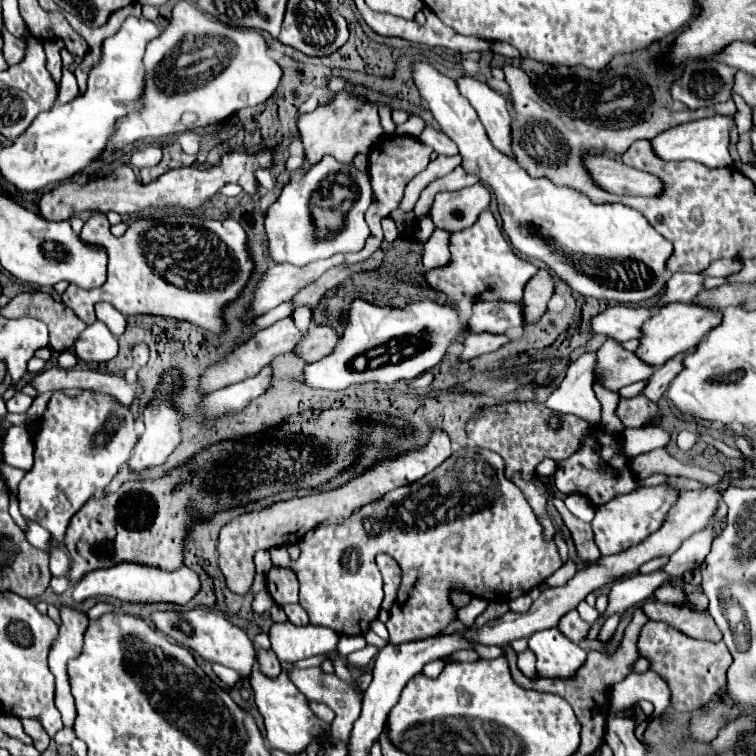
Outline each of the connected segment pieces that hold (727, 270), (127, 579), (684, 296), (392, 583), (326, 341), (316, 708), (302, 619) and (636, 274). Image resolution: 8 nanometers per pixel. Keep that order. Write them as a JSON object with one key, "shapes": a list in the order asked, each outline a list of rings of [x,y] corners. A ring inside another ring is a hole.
{"shapes":[[[[721,259],[713,262],[702,272],[705,277],[728,277],[730,274],[739,272],[742,263],[738,259]]],[[[118,564],[114,568],[94,570],[88,576],[84,576],[76,584],[72,598],[74,598],[74,602],[84,602],[88,598],[114,596],[114,598],[118,598],[122,602],[130,602],[130,604],[160,604],[160,602],[166,602],[166,604],[184,606],[198,590],[200,590],[198,574],[194,574],[188,568],[178,568],[174,572],[166,572],[166,570],[138,566],[138,564]]],[[[676,272],[668,280],[664,292],[658,296],[652,310],[662,308],[662,304],[670,304],[670,302],[690,302],[702,290],[702,280],[704,280],[702,274],[680,274],[680,272]]],[[[378,554],[376,556],[376,564],[378,564],[378,568],[382,572],[382,578],[384,578],[384,594],[386,596],[384,596],[382,608],[386,612],[390,612],[390,608],[392,608],[392,604],[396,600],[398,588],[400,588],[400,576],[402,576],[402,572],[400,572],[398,562],[392,556],[388,556],[388,554]]],[[[312,326],[310,332],[296,344],[294,352],[304,362],[316,362],[338,344],[340,336],[328,326]]],[[[310,702],[310,708],[316,714],[318,718],[320,718],[323,721],[333,721],[335,718],[335,713],[333,710],[328,707],[324,703],[319,703],[319,702]]],[[[286,604],[286,606],[282,606],[282,610],[286,612],[286,616],[292,624],[296,624],[296,626],[306,626],[308,624],[308,614],[300,604]]],[[[416,64],[416,66],[414,66],[414,82],[416,82],[416,86],[418,86],[422,98],[426,100],[430,112],[434,114],[436,122],[440,124],[442,132],[458,146],[460,156],[462,156],[462,166],[466,168],[466,172],[470,172],[472,176],[478,176],[480,182],[486,184],[486,186],[490,186],[490,190],[494,192],[494,196],[496,196],[496,200],[498,200],[498,212],[500,212],[500,218],[502,218],[502,228],[504,228],[504,232],[508,234],[512,246],[514,246],[522,256],[542,260],[562,282],[566,282],[574,292],[578,292],[578,294],[582,294],[582,296],[592,296],[592,298],[598,298],[598,300],[614,300],[614,302],[626,304],[626,302],[650,300],[650,298],[654,298],[654,296],[658,296],[658,294],[662,292],[662,288],[664,288],[662,270],[666,268],[666,260],[668,260],[668,256],[672,254],[672,244],[670,244],[664,236],[660,236],[658,232],[654,232],[654,228],[650,228],[650,222],[642,216],[642,212],[638,212],[638,210],[634,210],[634,208],[630,208],[630,206],[626,206],[626,204],[594,204],[584,192],[576,192],[576,190],[570,188],[570,186],[556,186],[556,184],[552,184],[552,180],[548,180],[548,178],[530,178],[530,174],[528,174],[524,168],[520,168],[516,160],[504,156],[502,152],[498,152],[498,150],[490,144],[490,140],[488,140],[488,136],[486,136],[486,132],[484,132],[484,128],[482,128],[482,124],[480,124],[480,120],[478,120],[474,108],[472,108],[470,102],[458,92],[458,86],[456,86],[454,80],[442,76],[442,74],[440,74],[438,70],[434,70],[430,64]]]]}

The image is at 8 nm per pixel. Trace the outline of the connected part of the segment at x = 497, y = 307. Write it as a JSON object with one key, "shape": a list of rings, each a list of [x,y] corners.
{"shape":[[[478,302],[472,306],[472,316],[466,328],[470,334],[494,332],[494,334],[508,334],[510,338],[520,338],[524,328],[522,304]]]}

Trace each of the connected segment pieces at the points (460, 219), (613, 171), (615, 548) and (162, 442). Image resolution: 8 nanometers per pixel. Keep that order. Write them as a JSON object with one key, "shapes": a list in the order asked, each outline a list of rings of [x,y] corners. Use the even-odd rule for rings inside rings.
{"shapes":[[[[478,182],[470,188],[454,192],[438,192],[430,208],[430,218],[436,228],[446,232],[456,232],[470,228],[478,214],[490,204],[490,192]]],[[[586,154],[582,160],[594,184],[612,194],[628,196],[656,196],[662,190],[662,182],[642,170],[626,166],[620,158],[606,158],[602,154]]],[[[664,482],[652,488],[636,488],[634,492],[614,496],[610,502],[602,504],[602,508],[596,508],[592,530],[600,554],[612,556],[616,552],[624,552],[626,548],[632,548],[634,544],[646,540],[646,536],[650,536],[662,526],[662,522],[666,520],[666,512],[672,508],[672,504],[678,502],[680,494],[682,494],[680,488],[676,488],[670,482]]],[[[176,372],[168,374],[166,384],[160,386],[156,400],[148,408],[144,408],[146,430],[134,446],[132,458],[128,460],[128,470],[134,474],[142,474],[152,466],[162,466],[180,442],[180,416],[170,410],[168,402],[164,400],[164,396],[170,392],[172,376],[176,376]]]]}

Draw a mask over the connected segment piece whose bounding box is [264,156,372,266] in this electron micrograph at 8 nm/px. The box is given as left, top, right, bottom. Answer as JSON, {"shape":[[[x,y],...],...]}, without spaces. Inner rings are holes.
{"shape":[[[324,156],[300,180],[288,182],[282,188],[276,202],[268,208],[266,218],[264,218],[264,230],[266,230],[266,236],[268,236],[268,250],[266,250],[268,260],[272,260],[276,264],[288,262],[288,264],[294,264],[294,266],[306,266],[306,264],[310,264],[314,260],[330,258],[332,254],[338,254],[338,252],[358,252],[358,250],[362,250],[364,240],[370,234],[368,224],[364,222],[364,214],[366,214],[366,210],[370,206],[370,194],[372,192],[370,192],[368,178],[362,172],[358,172],[354,168],[354,164],[340,164],[332,156]],[[338,174],[344,174],[348,180],[352,180],[352,184],[356,186],[356,198],[354,198],[352,208],[346,214],[344,228],[340,232],[336,232],[336,234],[328,234],[324,238],[318,238],[310,206],[312,206],[312,200],[318,198],[316,194],[322,194],[324,188],[330,188],[334,184]]]}

